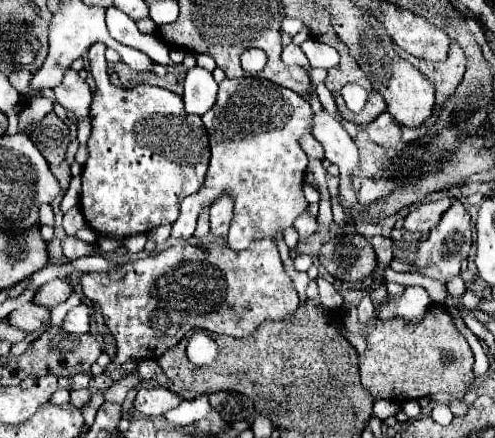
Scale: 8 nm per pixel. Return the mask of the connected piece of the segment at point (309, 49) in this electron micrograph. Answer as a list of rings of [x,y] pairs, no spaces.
[[[314,38],[306,40],[300,48],[304,50],[304,54],[306,54],[306,58],[310,60],[310,66],[312,66],[312,68],[326,68],[326,70],[330,70],[330,68],[334,68],[334,66],[338,64],[338,60],[340,60],[338,52],[336,52],[332,46],[324,44],[324,42],[318,42],[318,40],[314,40]]]

